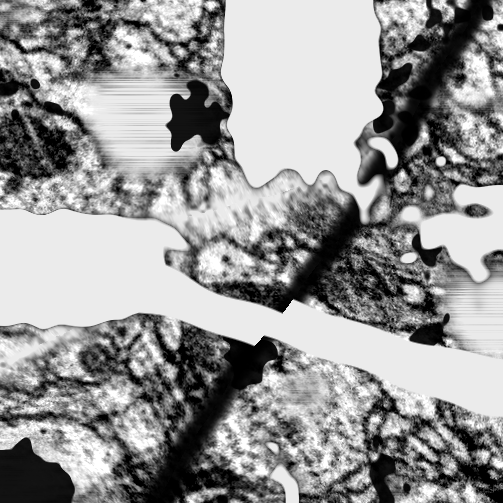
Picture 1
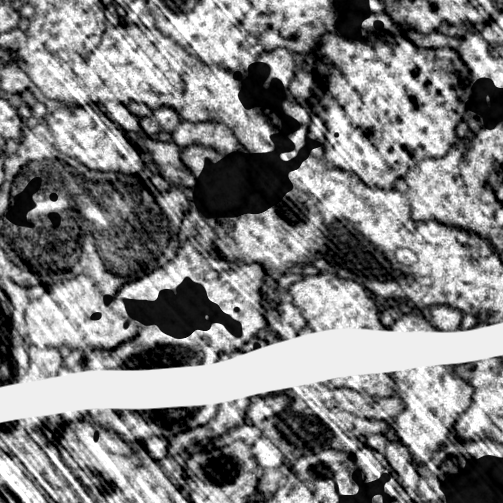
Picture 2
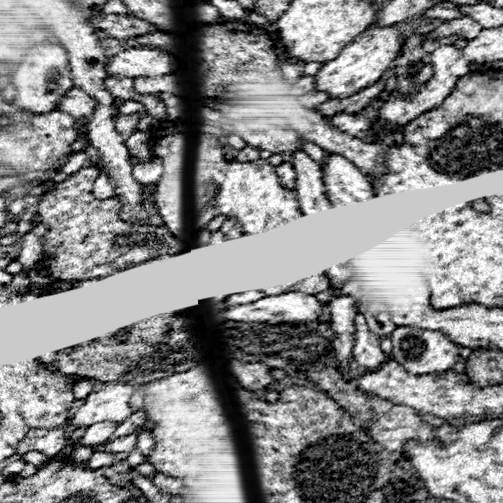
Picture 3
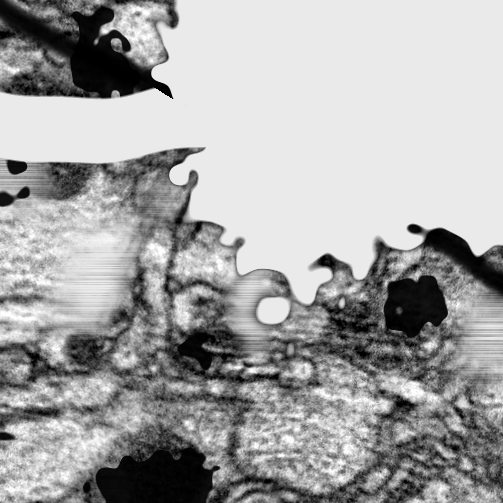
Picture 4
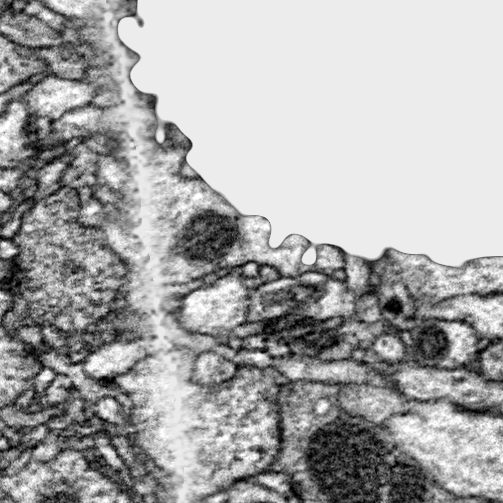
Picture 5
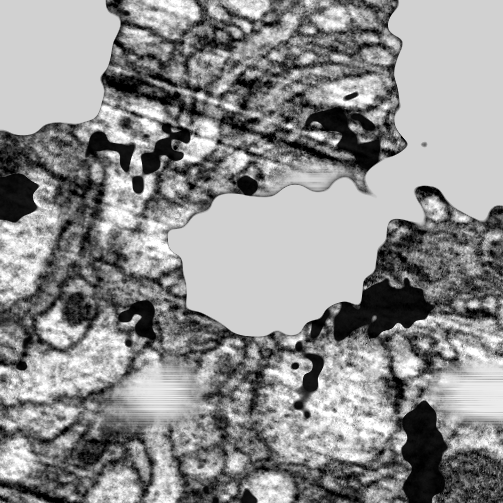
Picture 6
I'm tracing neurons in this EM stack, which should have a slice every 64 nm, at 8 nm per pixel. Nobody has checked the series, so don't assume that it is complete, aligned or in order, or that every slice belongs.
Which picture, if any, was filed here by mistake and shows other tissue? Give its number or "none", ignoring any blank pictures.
2

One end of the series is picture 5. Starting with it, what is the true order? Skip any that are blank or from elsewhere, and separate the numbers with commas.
5, 4, 1, 3, 6

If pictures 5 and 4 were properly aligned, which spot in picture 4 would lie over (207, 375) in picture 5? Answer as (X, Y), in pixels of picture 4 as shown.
(304, 380)

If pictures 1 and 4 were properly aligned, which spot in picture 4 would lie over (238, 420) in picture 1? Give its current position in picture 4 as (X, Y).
(269, 429)

